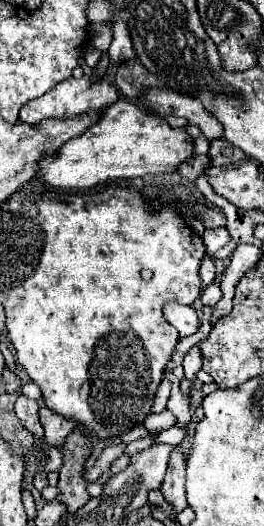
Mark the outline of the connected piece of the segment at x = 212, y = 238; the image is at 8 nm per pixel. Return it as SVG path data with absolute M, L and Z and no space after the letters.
M223 227L223 231L207 231L205 235L203 235L203 245L205 245L205 251L209 253L209 255L213 255L213 253L217 253L221 247L225 247L227 243L231 241L231 235L229 235L229 231L227 231L227 227Z

